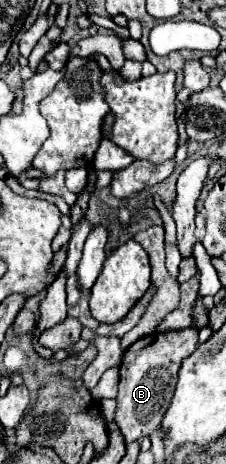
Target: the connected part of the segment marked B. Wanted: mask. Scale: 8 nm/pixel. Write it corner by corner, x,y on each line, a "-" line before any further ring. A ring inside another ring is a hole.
188,327
180,331
146,335
144,339
136,341
128,351
124,351
120,363
120,387
116,397
116,423
120,425
126,443
138,441
140,437
146,437
160,427
162,417
170,407
174,395
180,363
194,353
196,345
198,331

